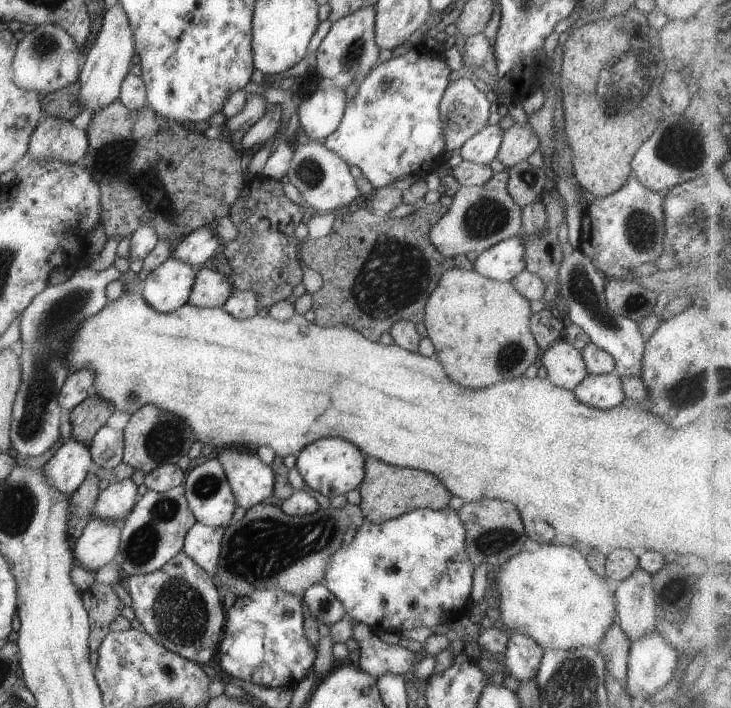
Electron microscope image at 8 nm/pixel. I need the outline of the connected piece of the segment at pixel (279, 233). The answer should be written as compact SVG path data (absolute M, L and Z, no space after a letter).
M257 175L253 180L244 182L241 193L237 200L233 202L228 214L229 220L237 228L235 239L225 241L223 244L223 256L231 266L230 280L233 290L249 291L255 295L257 308L267 308L279 300L292 300L291 290L302 280L304 268L297 262L299 240L293 236L293 230L299 222L302 222L307 215L307 211L301 206L289 200L282 190L281 181L269 180L265 176Z

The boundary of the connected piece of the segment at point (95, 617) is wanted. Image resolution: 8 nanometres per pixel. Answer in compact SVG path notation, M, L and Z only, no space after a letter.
M105 584L91 585L89 590L80 593L80 600L90 620L89 650L95 652L108 633L109 623L121 614L123 602L119 600L111 586Z

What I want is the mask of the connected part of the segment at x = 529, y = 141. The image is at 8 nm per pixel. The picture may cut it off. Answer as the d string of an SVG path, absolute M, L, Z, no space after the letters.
M513 123L503 131L496 158L504 168L525 160L539 146L539 138L530 125Z

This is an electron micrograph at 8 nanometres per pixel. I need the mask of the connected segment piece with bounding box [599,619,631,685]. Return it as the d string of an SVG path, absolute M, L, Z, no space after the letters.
M616 619L611 624L611 628L605 632L605 636L603 636L601 644L599 644L599 650L607 672L620 685L625 682L629 646L631 646L631 641L621 630L621 626L619 626Z

